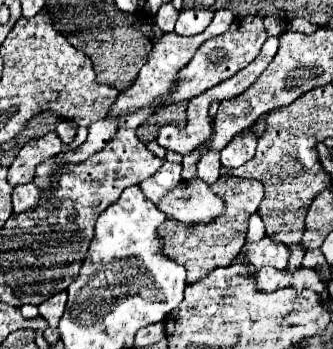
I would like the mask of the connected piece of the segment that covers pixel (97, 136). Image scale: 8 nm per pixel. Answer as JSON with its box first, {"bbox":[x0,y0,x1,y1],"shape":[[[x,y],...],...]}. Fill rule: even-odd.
{"bbox":[56,118,116,162],"shape":[[[108,118],[92,122],[88,126],[88,140],[78,150],[68,152],[68,154],[58,154],[56,158],[64,160],[64,162],[82,162],[84,158],[92,156],[94,152],[100,152],[104,148],[104,144],[108,140],[112,140],[114,134],[116,134],[116,122],[112,122]]]}

